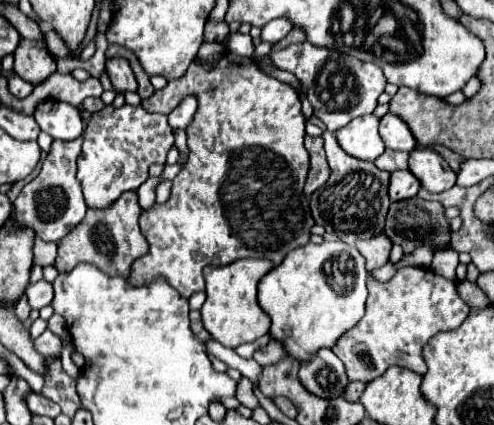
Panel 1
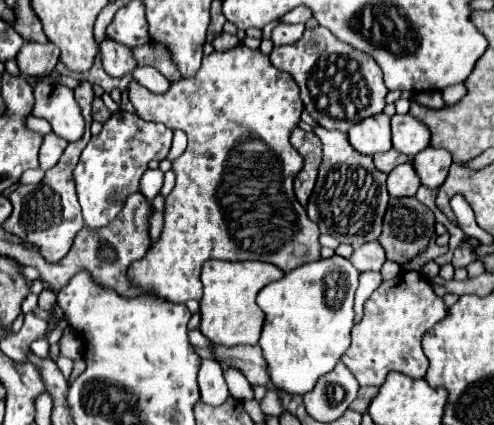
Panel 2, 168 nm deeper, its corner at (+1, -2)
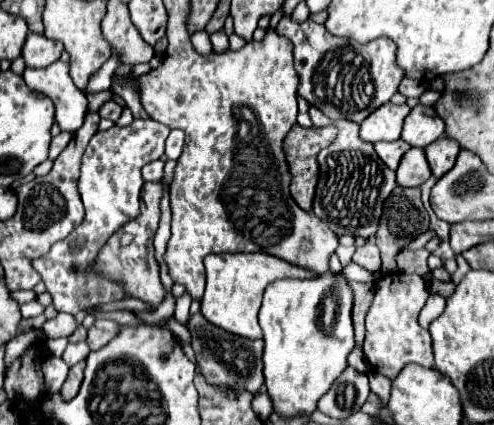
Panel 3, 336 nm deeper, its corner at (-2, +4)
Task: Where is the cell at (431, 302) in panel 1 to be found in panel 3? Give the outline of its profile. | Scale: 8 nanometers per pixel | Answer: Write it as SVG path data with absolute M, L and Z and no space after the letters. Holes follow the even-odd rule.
M385 274L375 284L375 298L365 318L365 358L377 374L387 378L395 378L405 364L419 364L419 366L433 366L433 350L431 350L431 336L425 328L419 326L417 318L421 308L429 298L427 284L419 274Z

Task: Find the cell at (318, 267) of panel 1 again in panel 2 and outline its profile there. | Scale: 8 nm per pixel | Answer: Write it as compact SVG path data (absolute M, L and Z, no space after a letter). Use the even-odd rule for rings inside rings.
M332 256L328 260L322 258L318 262L304 264L294 272L288 272L282 280L272 282L260 290L258 306L262 308L266 318L258 344L262 348L262 356L266 360L266 368L276 390L304 396L316 386L316 382L324 374L332 372L334 366L340 362L340 356L350 346L350 332L354 320L354 292L358 288L358 276L360 272L352 266L350 260L342 256Z

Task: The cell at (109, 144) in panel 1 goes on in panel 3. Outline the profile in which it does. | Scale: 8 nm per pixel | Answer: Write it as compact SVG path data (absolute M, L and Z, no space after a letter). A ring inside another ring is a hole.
M151 118L133 120L125 128L115 124L105 132L97 132L87 144L79 176L79 194L85 204L85 220L79 224L79 228L75 228L75 232L71 232L71 236L53 244L45 256L33 260L33 268L41 274L47 292L53 296L53 306L57 312L77 314L87 306L101 306L125 296L121 284L87 274L85 268L95 260L107 238L119 226L139 214L139 192L143 186L141 168L147 162L163 156L169 132L171 128Z

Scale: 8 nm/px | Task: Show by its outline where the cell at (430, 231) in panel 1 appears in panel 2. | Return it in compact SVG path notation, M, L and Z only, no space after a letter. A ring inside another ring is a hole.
M390 198L384 216L384 230L378 238L378 242L386 250L386 260L404 264L412 260L416 254L420 254L432 238L434 238L434 214L424 204L420 204L416 198Z

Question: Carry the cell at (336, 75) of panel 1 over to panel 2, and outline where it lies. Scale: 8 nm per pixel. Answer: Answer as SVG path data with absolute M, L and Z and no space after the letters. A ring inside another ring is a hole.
M322 26L314 30L304 30L304 36L294 44L274 46L274 50L270 52L270 60L276 68L288 72L296 80L302 94L304 108L324 128L330 128L330 130L336 128L336 130L348 132L350 126L358 124L368 116L380 114L386 106L388 88L384 86L382 70L376 64L376 60L362 50L356 50L344 42L338 42L336 36ZM348 58L358 66L356 70L348 64ZM336 98L342 106L342 118L334 116Z

